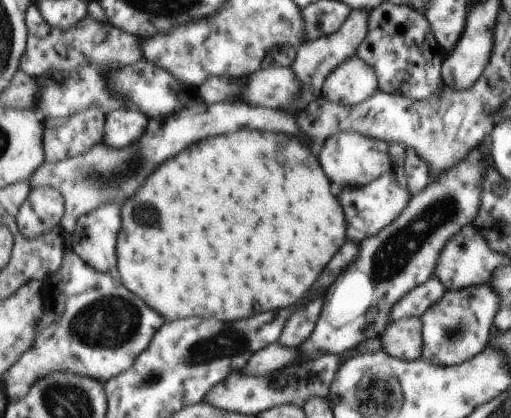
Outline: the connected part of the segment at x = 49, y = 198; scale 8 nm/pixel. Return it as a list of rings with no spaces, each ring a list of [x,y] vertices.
[[[34,187],[18,213],[20,230],[29,239],[39,239],[41,235],[62,225],[66,214],[66,199],[55,187]]]

